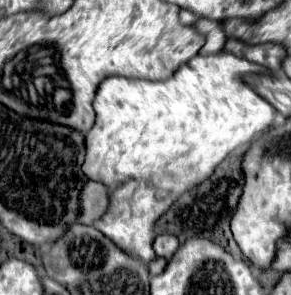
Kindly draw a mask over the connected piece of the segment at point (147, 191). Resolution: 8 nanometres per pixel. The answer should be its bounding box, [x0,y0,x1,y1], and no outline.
[81,51,275,263]

